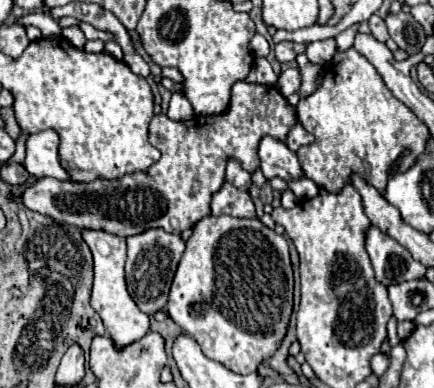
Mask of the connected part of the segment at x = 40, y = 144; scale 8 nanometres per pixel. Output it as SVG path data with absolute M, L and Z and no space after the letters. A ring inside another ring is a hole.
M52 130L30 134L26 140L26 162L24 168L36 176L52 176L56 180L68 180L68 174L58 160L58 136Z

